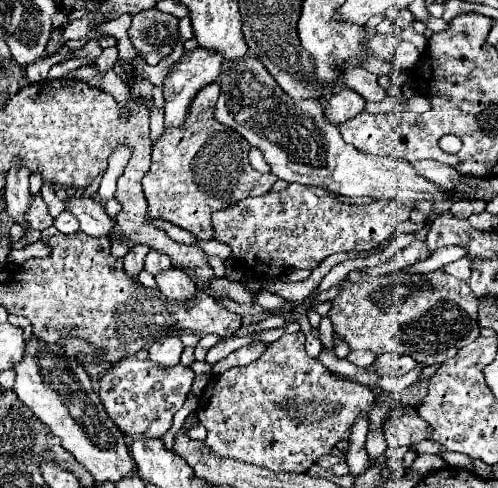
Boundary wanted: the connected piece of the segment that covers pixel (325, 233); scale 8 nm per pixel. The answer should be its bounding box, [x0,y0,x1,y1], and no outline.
[212,184,416,276]

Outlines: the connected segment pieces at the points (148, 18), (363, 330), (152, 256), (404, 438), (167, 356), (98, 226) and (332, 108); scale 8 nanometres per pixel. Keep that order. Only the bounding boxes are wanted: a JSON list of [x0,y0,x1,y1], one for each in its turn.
[[128,8,178,66],[330,270,480,364],[144,250,172,276],[384,408,434,448],[148,336,182,368],[66,198,116,236],[326,88,366,124]]

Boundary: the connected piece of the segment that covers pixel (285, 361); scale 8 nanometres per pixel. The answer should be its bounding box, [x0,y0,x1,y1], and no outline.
[196,332,376,472]

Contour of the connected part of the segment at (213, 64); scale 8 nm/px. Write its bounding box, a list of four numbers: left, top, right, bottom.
[164,48,222,128]

